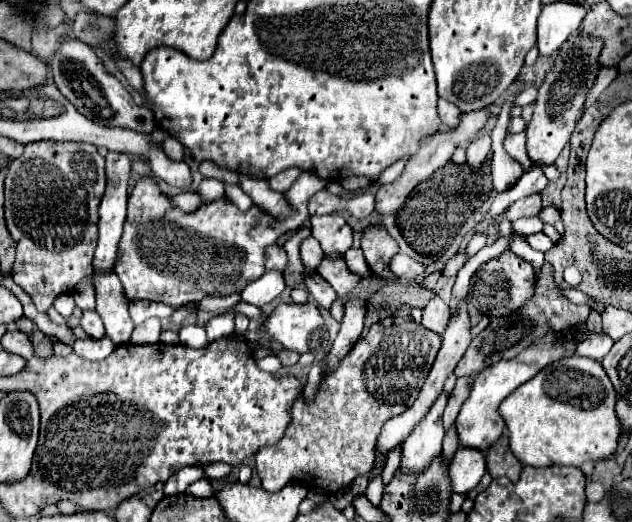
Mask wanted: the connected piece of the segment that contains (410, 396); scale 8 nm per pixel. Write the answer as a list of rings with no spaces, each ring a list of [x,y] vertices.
[[[408,322],[402,326],[394,324],[390,328],[382,324],[370,326],[368,334],[352,346],[352,350],[340,360],[340,364],[322,376],[320,388],[310,402],[306,402],[302,394],[296,398],[290,408],[290,424],[282,440],[274,446],[260,448],[260,452],[256,454],[256,472],[262,480],[262,488],[266,492],[278,492],[288,482],[302,482],[308,488],[334,496],[336,492],[342,492],[342,488],[352,484],[356,476],[368,472],[374,460],[376,436],[380,436],[384,420],[390,420],[392,416],[398,416],[412,406],[412,400],[416,400],[420,384],[424,384],[430,366],[440,350],[440,342],[442,340],[438,334],[426,330],[422,324],[416,322]]]

